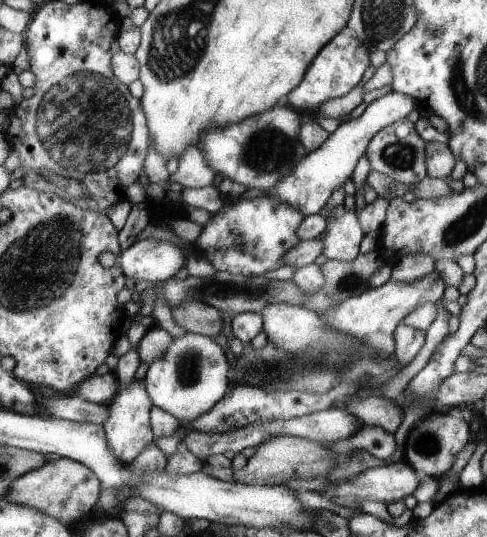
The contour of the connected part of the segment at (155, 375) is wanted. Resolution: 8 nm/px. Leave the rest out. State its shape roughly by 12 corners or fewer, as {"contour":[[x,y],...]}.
{"contour":[[173,338],[143,381],[172,422],[223,399],[230,363],[214,338]]}

